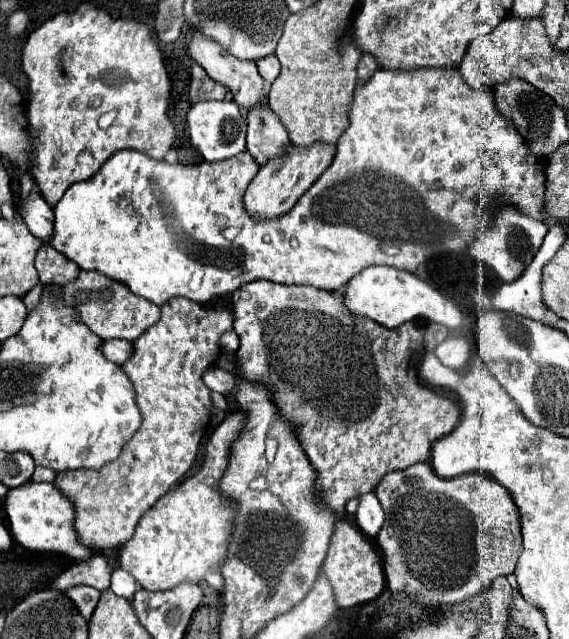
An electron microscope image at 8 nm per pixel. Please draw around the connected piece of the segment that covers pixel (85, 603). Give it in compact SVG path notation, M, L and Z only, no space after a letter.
M75 586L75 588L67 590L67 596L77 604L81 616L85 620L89 620L91 614L93 614L93 610L95 610L95 606L97 606L97 602L99 602L101 592L95 590L95 588L91 588L91 586Z

